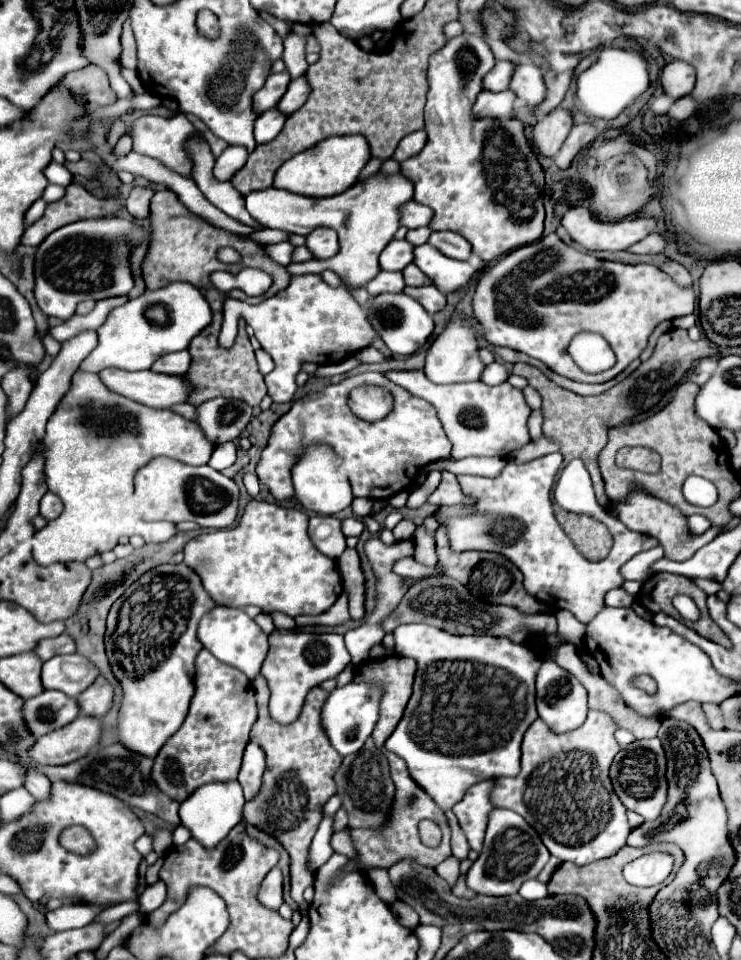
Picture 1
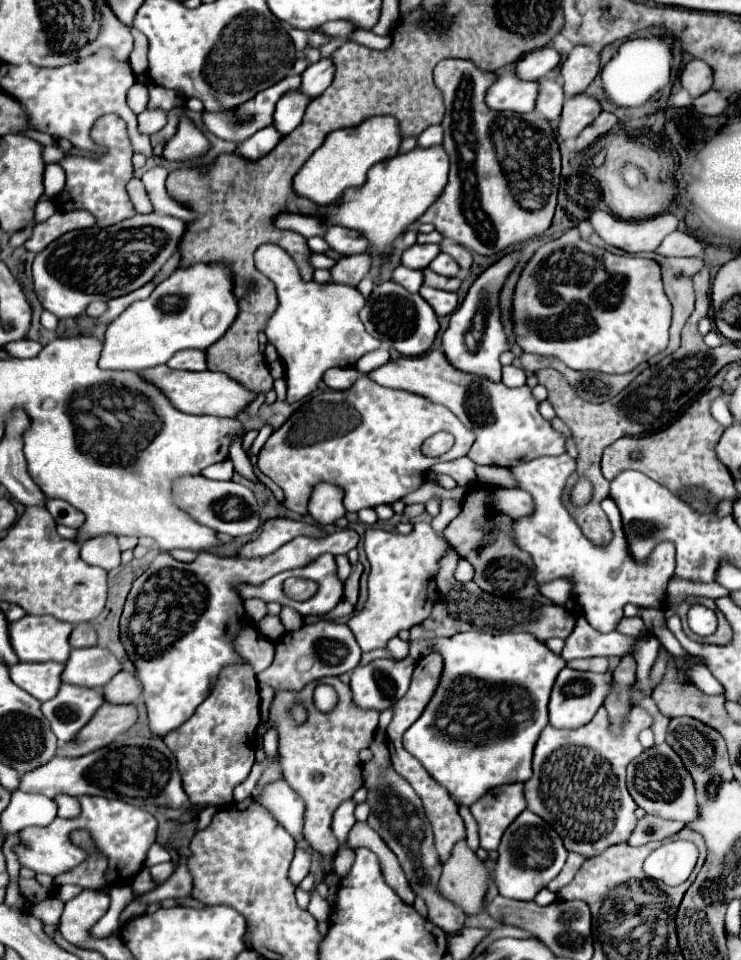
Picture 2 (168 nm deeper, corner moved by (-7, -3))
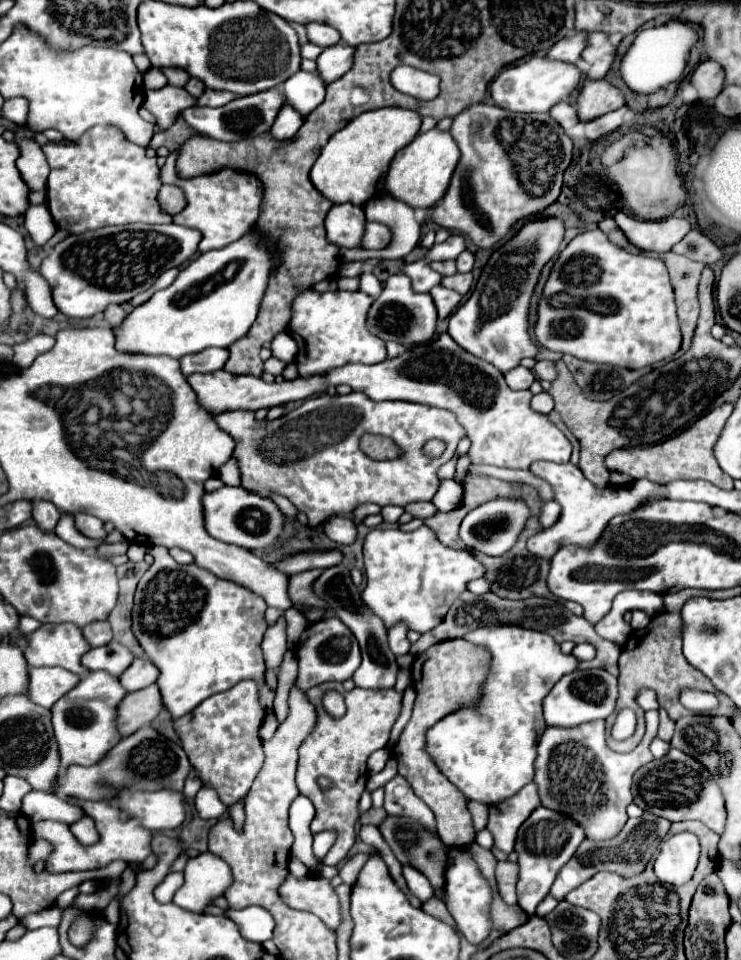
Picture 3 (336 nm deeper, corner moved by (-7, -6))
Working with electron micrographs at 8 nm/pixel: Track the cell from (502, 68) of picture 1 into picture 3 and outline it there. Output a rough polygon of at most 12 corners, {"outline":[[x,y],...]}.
{"outline":[[572,32],[556,42],[546,58],[576,62],[586,34]]}

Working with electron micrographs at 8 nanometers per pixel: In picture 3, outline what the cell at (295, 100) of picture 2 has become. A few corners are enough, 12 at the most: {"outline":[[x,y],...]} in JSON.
{"outline":[[318,72],[284,82],[286,102],[308,116],[326,94]]}

